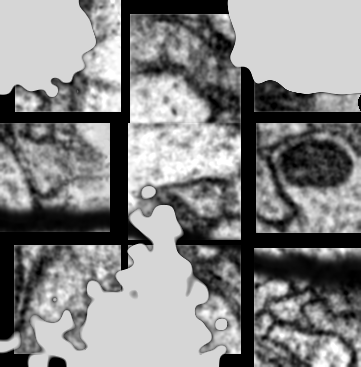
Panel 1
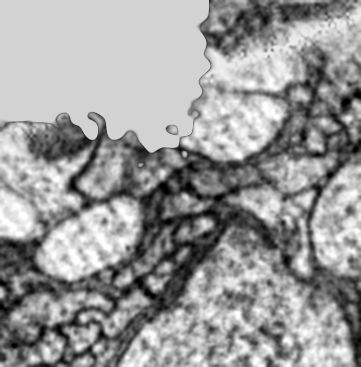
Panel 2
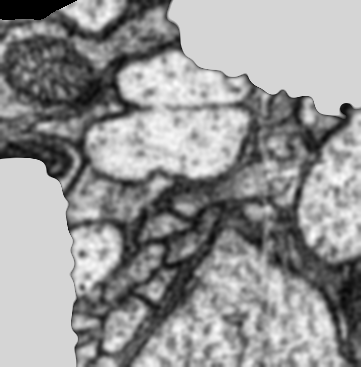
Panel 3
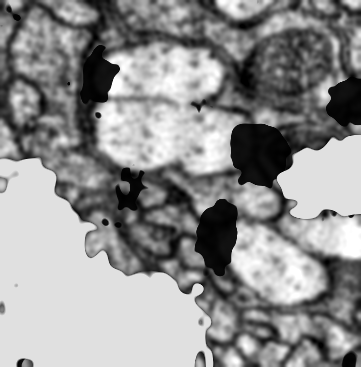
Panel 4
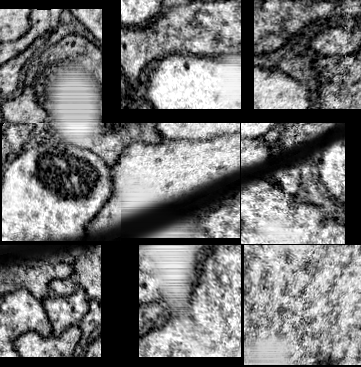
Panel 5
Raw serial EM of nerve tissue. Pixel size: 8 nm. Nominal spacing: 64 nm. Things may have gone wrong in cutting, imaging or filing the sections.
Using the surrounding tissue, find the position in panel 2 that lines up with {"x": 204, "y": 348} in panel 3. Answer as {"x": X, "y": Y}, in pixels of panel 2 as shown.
{"x": 209, "y": 335}

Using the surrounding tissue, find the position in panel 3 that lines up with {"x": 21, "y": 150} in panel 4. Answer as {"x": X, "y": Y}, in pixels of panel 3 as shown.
{"x": 311, "y": 160}

